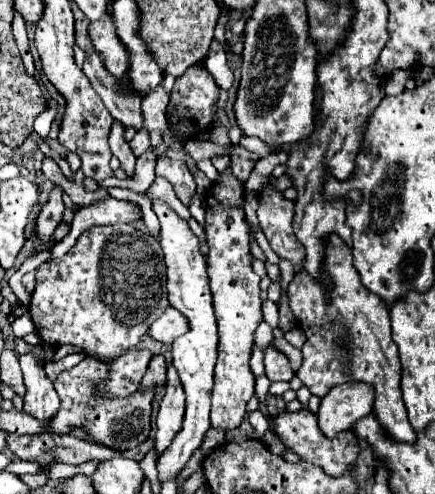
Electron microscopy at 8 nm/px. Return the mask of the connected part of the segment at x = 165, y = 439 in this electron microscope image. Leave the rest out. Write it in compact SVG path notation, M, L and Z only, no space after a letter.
M170 365L168 367L168 381L166 381L166 395L160 403L160 413L158 413L158 419L156 419L156 425L158 425L156 443L154 443L156 457L160 457L172 445L174 437L182 429L184 399L186 399L186 395L184 395L182 383L178 381L178 373Z

